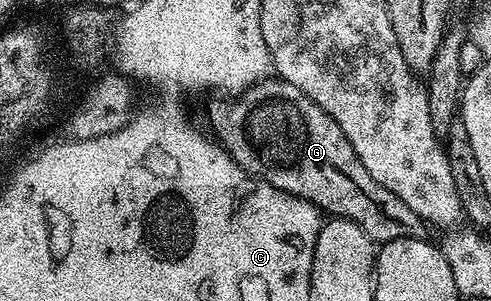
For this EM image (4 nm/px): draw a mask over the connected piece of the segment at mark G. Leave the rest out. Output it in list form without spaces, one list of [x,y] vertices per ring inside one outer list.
[[[264,79],[258,81],[256,85],[250,85],[248,89],[244,89],[243,92],[238,94],[234,99],[219,99],[223,101],[215,101],[208,107],[207,121],[211,124],[212,129],[210,132],[213,134],[214,140],[223,146],[223,150],[231,154],[232,159],[234,159],[245,172],[251,174],[253,177],[259,178],[260,181],[269,183],[289,195],[297,195],[301,199],[313,203],[324,214],[330,215],[331,217],[344,217],[353,223],[357,223],[357,227],[361,227],[361,231],[365,231],[365,235],[369,235],[371,241],[382,243],[384,241],[392,241],[393,239],[405,239],[406,237],[426,238],[428,236],[428,226],[417,215],[417,211],[413,211],[407,204],[401,203],[401,199],[397,199],[397,195],[393,195],[393,191],[381,187],[381,183],[377,183],[377,179],[373,179],[373,175],[369,175],[369,171],[365,171],[365,163],[361,163],[361,159],[357,159],[357,151],[353,151],[353,143],[349,143],[349,139],[345,139],[345,131],[341,131],[341,127],[337,127],[335,120],[321,107],[317,107],[317,103],[313,103],[313,99],[309,99],[309,95],[305,95],[305,91],[293,87],[293,83],[282,79],[271,80],[272,79]]]

